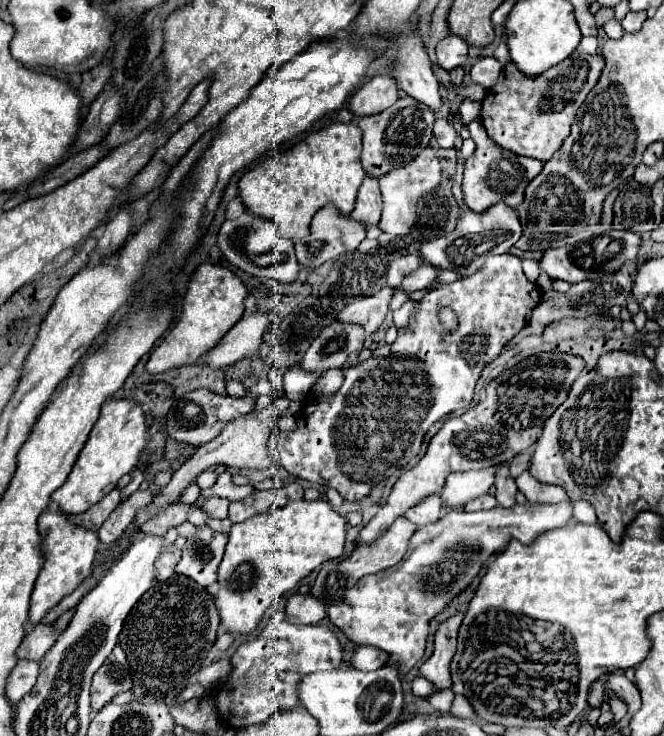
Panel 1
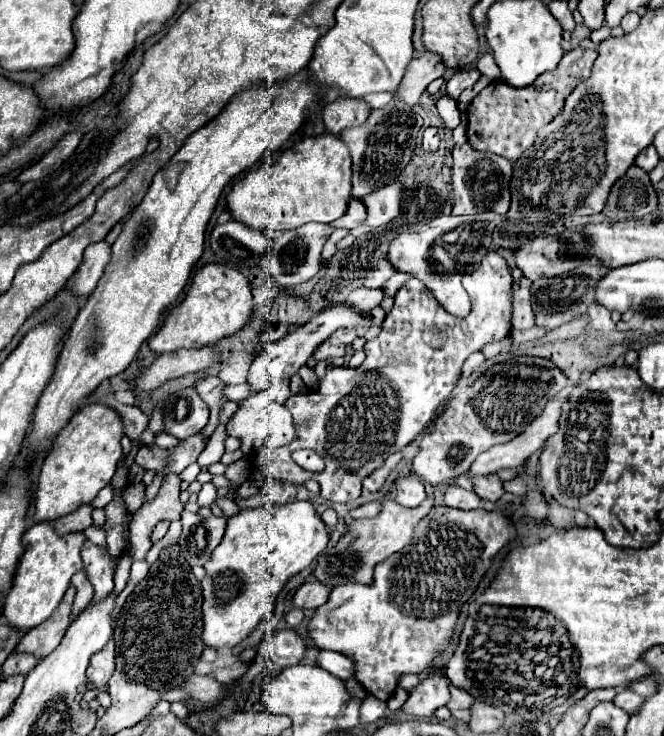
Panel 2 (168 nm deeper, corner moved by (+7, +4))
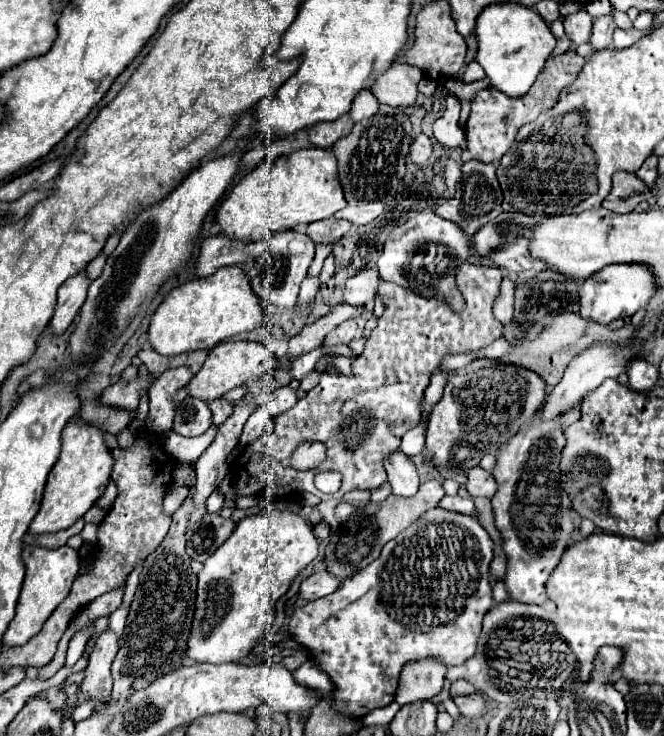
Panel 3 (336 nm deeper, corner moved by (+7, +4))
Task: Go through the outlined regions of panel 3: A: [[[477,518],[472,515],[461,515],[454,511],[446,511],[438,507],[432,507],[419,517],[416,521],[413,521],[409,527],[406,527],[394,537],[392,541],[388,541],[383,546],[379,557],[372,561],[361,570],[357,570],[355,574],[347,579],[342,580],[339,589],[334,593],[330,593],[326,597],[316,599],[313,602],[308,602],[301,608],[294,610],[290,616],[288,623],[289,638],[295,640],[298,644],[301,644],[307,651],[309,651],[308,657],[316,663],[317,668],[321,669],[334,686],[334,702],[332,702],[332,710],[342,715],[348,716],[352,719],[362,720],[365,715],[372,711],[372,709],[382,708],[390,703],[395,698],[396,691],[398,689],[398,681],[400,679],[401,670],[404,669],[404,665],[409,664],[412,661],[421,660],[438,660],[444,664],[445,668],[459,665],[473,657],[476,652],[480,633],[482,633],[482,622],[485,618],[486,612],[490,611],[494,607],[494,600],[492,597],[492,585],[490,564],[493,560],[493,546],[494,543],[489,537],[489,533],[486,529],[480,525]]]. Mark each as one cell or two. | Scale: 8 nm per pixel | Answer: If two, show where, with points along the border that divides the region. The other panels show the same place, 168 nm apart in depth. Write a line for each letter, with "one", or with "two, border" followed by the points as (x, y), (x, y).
A: one

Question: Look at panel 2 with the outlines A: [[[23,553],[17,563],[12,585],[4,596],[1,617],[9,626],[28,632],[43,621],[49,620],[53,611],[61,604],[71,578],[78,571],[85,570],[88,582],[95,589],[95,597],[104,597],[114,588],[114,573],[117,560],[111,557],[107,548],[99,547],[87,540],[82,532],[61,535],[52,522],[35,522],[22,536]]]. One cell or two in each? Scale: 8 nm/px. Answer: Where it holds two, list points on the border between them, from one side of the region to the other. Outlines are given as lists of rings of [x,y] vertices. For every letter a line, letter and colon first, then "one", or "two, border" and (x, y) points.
A: two, border (86, 539), (80, 549), (83, 569)

